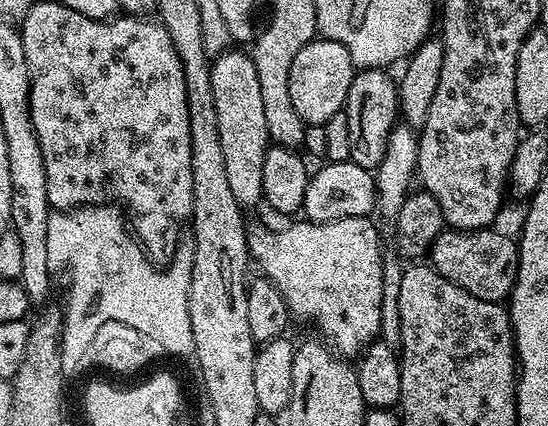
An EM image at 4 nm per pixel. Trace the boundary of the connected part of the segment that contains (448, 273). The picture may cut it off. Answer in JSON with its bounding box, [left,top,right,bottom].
[429,228,519,303]

